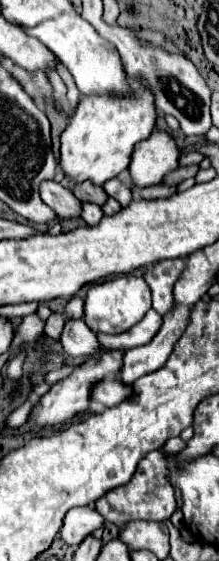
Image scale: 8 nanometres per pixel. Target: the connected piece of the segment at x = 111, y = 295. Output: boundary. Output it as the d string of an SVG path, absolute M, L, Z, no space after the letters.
M118 275L102 283L94 283L88 289L86 305L84 305L84 319L94 333L124 333L132 329L152 307L150 287L142 277L136 275Z

